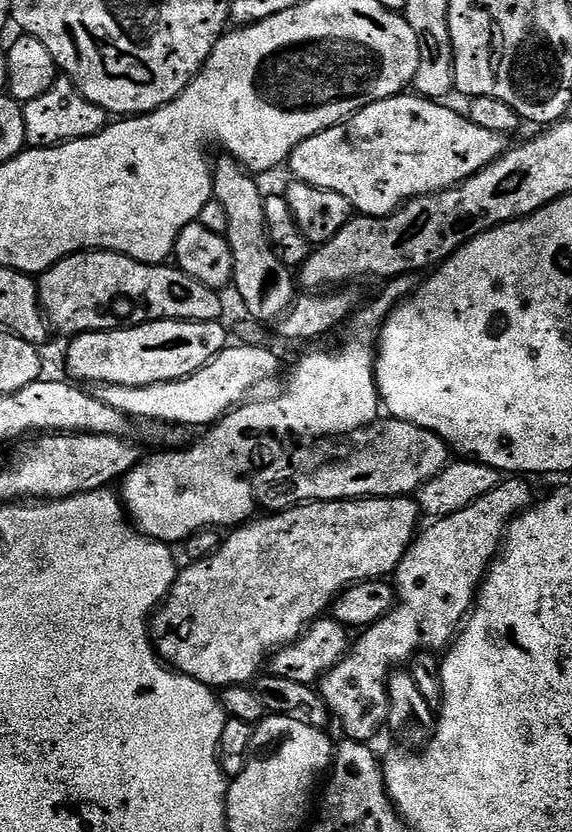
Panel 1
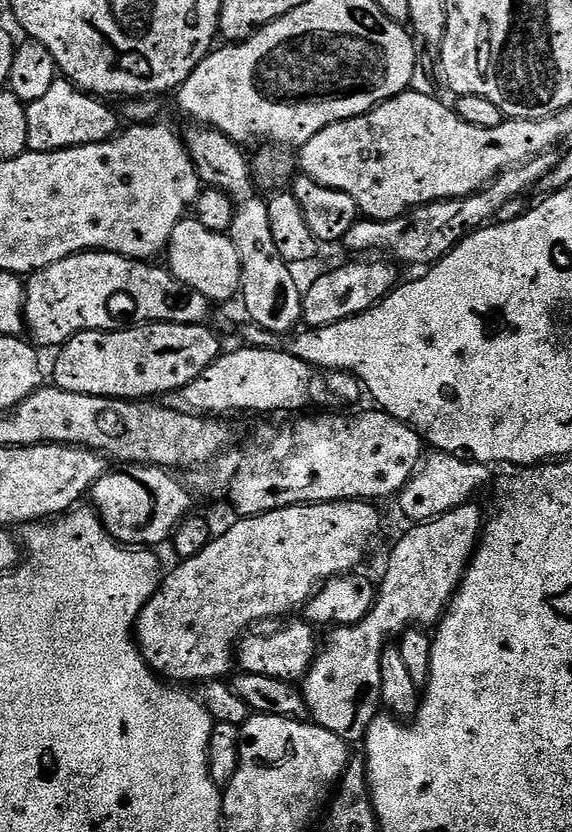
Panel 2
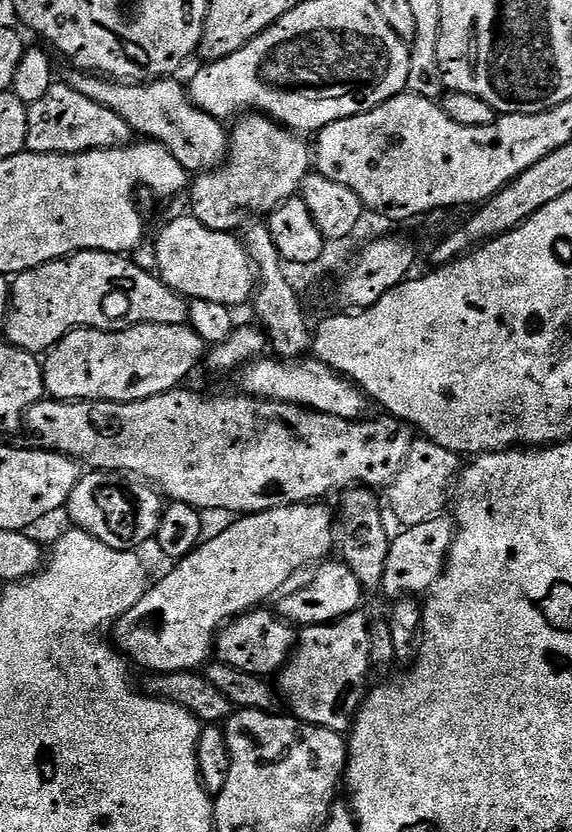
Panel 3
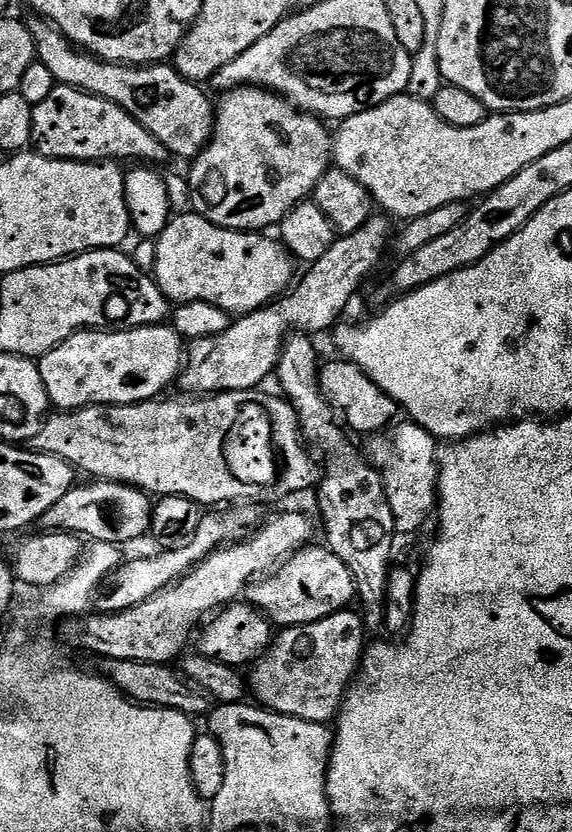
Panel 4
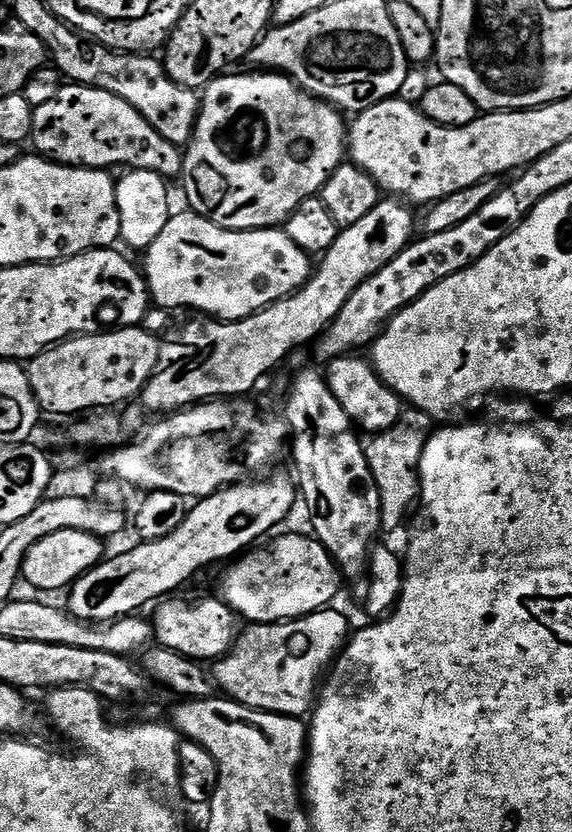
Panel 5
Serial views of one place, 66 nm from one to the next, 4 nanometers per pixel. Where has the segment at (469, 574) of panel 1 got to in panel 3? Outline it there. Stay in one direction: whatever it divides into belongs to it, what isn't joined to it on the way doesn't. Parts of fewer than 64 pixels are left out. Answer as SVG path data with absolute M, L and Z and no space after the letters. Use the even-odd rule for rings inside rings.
M441 514L421 525L405 527L398 534L396 532L391 537L389 556L386 558L383 594L392 596L391 598L420 598L431 593L434 585L444 575L457 527L451 515ZM363 611L351 612L341 620L333 620L331 624L309 624L301 627L298 639L287 664L278 672L278 692L289 704L291 715L305 724L313 724L315 728L329 728L341 734L351 733L356 715L369 691L368 675L374 672L371 662L369 617L363 616Z

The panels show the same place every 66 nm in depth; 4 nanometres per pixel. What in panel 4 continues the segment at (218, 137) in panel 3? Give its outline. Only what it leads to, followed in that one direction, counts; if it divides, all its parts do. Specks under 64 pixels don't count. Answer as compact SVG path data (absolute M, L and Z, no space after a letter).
M36 14L27 21L30 34L36 43L36 60L46 66L57 85L76 88L114 102L126 114L133 116L173 156L181 156L185 162L195 160L196 155L212 139L214 104L208 101L199 83L187 80L171 63L161 62L147 66L129 66L111 60L102 60L73 44L51 20Z

